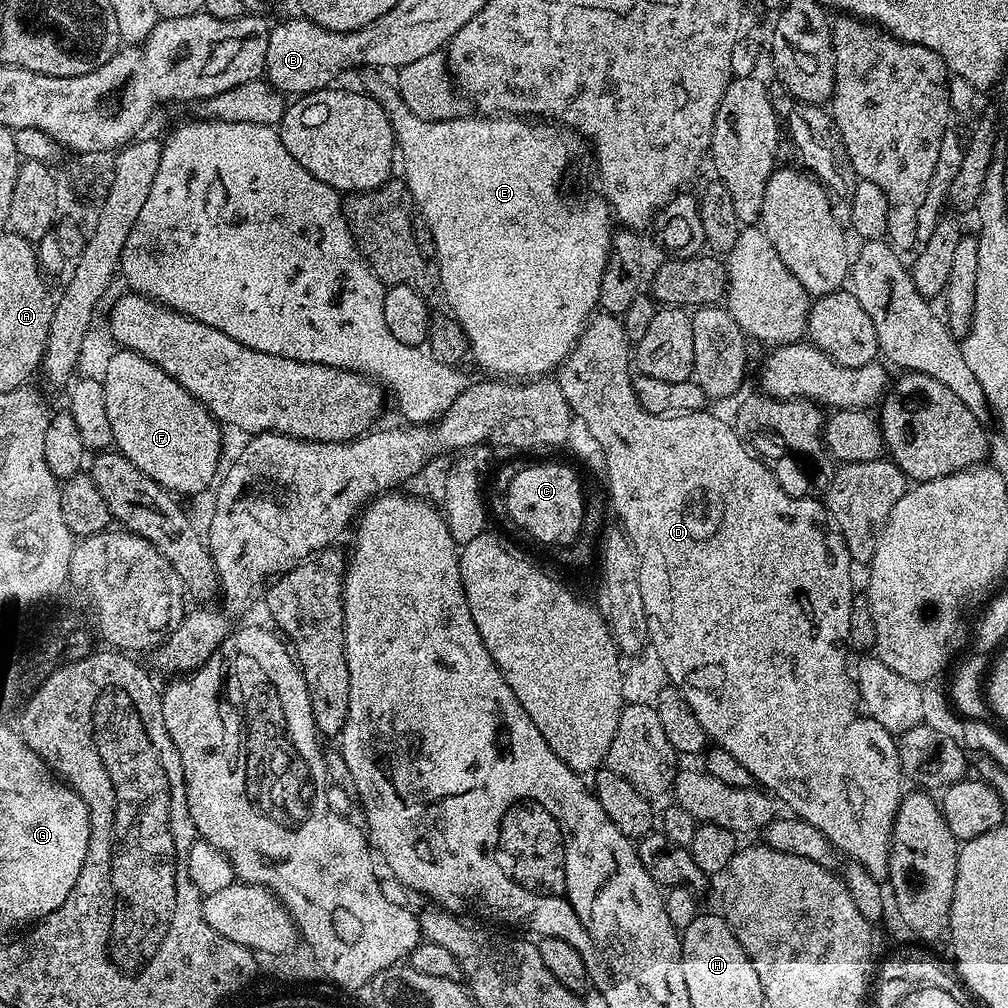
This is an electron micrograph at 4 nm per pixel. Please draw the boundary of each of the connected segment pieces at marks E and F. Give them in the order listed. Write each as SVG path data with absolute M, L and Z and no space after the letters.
M368 74L368 77L364 80L362 85L363 91L367 95L374 97L377 102L382 106L382 110L386 110L386 114L390 118L392 123L392 129L396 135L396 143L398 145L398 160L404 163L404 173L402 173L402 179L404 185L408 187L408 193L412 196L412 202L415 211L422 219L423 227L428 229L428 233L432 235L432 247L434 249L434 257L436 256L436 264L440 267L440 288L444 291L444 300L448 303L447 311L451 315L455 316L456 321L462 326L462 330L466 334L468 339L468 351L471 359L476 359L476 364L481 368L481 373L487 374L492 378L511 378L513 381L520 382L525 378L544 378L549 374L555 373L559 369L560 365L563 364L567 356L572 352L572 347L576 345L576 340L580 335L584 333L584 326L592 319L594 313L597 311L600 302L600 283L602 282L602 274L606 270L608 265L608 254L612 251L612 233L614 231L614 217L610 211L610 205L607 200L603 198L597 198L594 201L588 203L568 203L562 201L558 194L558 187L556 186L557 180L560 177L560 168L564 168L565 159L573 153L575 148L575 142L572 135L567 135L564 131L557 131L556 128L544 128L540 123L532 118L521 118L519 116L506 116L503 114L492 114L485 118L483 115L476 114L473 120L471 118L463 118L448 121L423 121L422 118L415 117L414 114L406 106L406 102L400 97L397 85L390 79L383 80L383 75L380 74Z
M116 350L104 372L106 414L110 417L112 442L118 451L134 462L142 474L177 497L196 496L208 487L211 489L221 471L222 428L216 417L208 413L208 408L170 378L166 370L137 352Z

